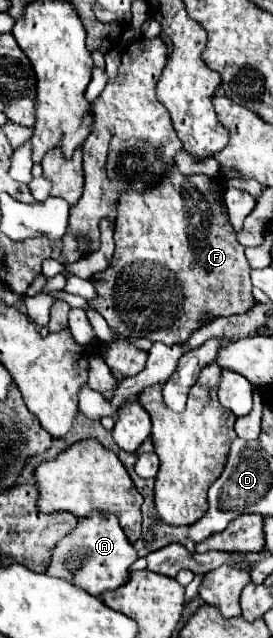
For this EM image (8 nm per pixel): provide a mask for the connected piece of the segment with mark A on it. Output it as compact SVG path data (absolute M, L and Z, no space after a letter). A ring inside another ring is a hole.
M91 513L91 517L79 519L73 533L57 543L53 561L47 567L47 575L71 581L87 593L99 597L103 591L121 587L129 577L129 565L135 561L137 553L119 527L119 521L115 521L115 517L107 513Z

